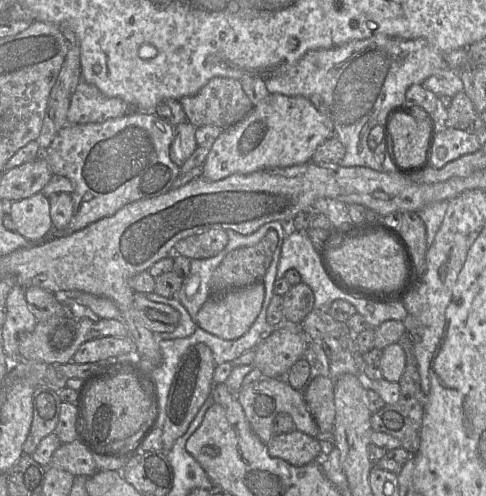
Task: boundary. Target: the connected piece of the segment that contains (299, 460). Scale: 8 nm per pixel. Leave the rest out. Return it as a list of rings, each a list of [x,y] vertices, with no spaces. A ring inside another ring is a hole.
[[[297,429],[275,434],[266,446],[269,456],[281,458],[293,466],[304,466],[322,457],[320,441]]]

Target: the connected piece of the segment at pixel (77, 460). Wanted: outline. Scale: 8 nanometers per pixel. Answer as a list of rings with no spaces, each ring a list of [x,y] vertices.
[[[77,439],[72,443],[61,443],[53,453],[49,466],[67,471],[74,477],[90,477],[97,472],[92,452]]]

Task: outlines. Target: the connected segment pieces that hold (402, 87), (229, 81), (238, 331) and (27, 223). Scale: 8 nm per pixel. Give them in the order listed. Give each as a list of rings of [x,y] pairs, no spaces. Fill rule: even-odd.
[[[377,34],[340,47],[310,51],[290,73],[264,80],[270,94],[304,96],[319,112],[322,103],[333,124],[333,135],[345,147],[341,166],[361,166],[387,172],[368,146],[371,130],[378,125],[385,128],[393,112],[407,111],[408,88],[423,84],[437,70],[446,67],[442,52],[424,38],[400,39]]]
[[[214,77],[195,95],[181,98],[180,104],[195,127],[217,126],[227,129],[242,121],[254,108],[254,105],[244,92],[239,80],[230,77]]]
[[[262,281],[238,289],[211,296],[197,314],[196,324],[203,330],[223,339],[232,340],[243,336],[258,317],[265,298]]]
[[[42,191],[31,197],[10,202],[6,209],[16,225],[16,231],[30,242],[49,239],[47,236],[53,229],[50,203]]]

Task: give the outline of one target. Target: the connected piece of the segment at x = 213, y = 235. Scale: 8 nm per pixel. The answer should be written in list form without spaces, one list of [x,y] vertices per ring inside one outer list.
[[[211,229],[180,240],[174,246],[174,254],[190,259],[211,258],[224,250],[228,243],[226,230]]]

